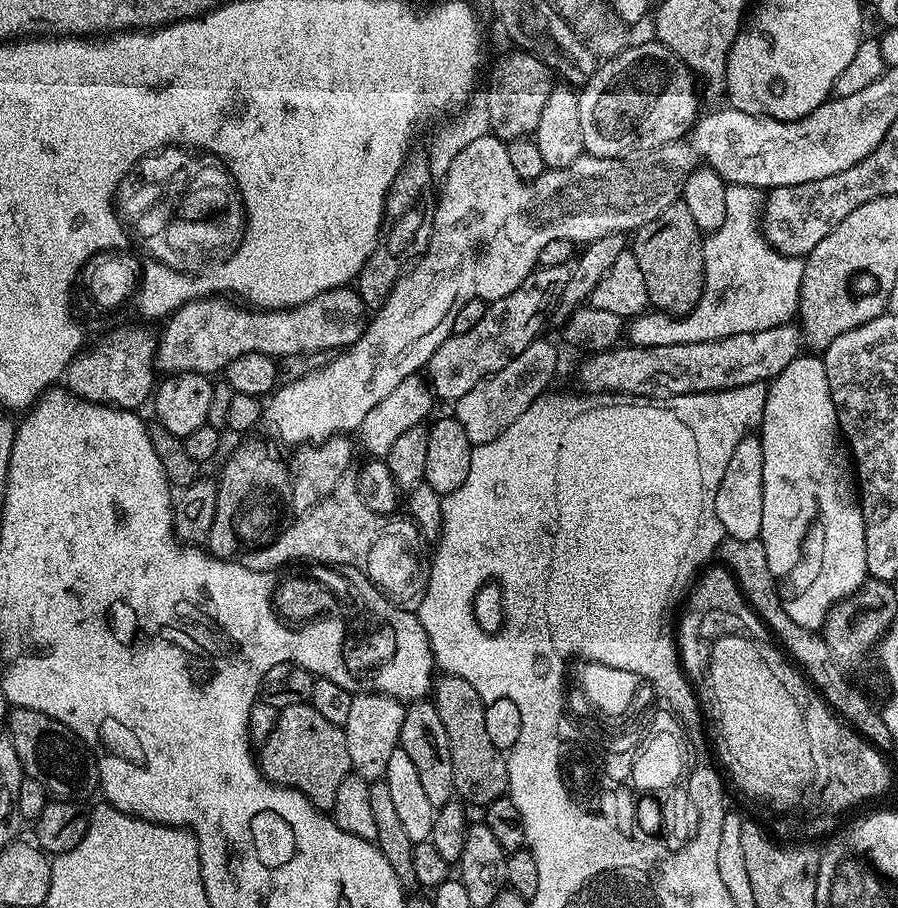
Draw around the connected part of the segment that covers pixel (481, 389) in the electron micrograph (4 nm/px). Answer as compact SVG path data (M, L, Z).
M538 338L533 344L526 346L526 350L522 350L518 358L506 362L506 366L498 370L498 374L482 378L482 382L478 382L474 390L462 394L462 398L455 401L454 418L462 426L462 430L466 430L466 438L470 438L473 446L494 442L494 438L498 438L498 434L502 434L506 426L510 426L510 422L518 418L518 414L525 412L539 396L549 391L548 383L556 376L560 356L556 353L555 346L544 339Z

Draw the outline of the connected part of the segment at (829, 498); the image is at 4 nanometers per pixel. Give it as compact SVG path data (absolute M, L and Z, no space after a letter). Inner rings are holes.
M801 354L767 385L766 406L758 425L762 446L762 530L758 537L766 550L766 562L784 600L784 609L798 626L823 629L832 609L869 579L866 566L864 515L854 483L854 468L842 443L826 366L816 354Z

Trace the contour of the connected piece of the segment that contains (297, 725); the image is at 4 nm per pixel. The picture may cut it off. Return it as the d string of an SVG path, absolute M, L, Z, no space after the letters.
M308 702L277 711L274 730L270 730L270 734L259 745L258 763L267 780L283 788L298 790L318 810L330 810L334 806L334 794L338 794L338 786L342 786L344 779L352 772L350 750L346 746L343 727L322 718L322 714L318 714L318 710L314 710Z

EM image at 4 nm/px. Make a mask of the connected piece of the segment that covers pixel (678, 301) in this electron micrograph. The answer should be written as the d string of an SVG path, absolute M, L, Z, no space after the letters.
M677 202L666 206L666 210L662 210L662 214L658 214L658 218L654 218L654 222L646 222L641 228L635 229L634 237L636 241L631 241L630 250L638 258L638 266L642 266L642 278L646 278L646 294L648 295L648 303L655 311L664 312L667 316L685 316L690 310L694 310L694 306L702 298L702 290L704 289L704 236L700 231L698 222L694 222L694 218L690 215L690 210L686 210L686 206L682 202Z

